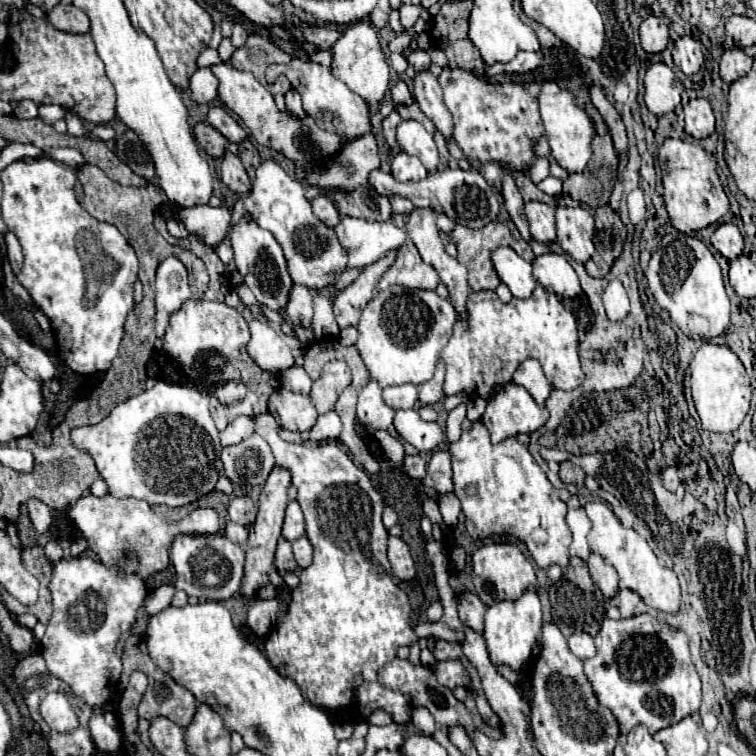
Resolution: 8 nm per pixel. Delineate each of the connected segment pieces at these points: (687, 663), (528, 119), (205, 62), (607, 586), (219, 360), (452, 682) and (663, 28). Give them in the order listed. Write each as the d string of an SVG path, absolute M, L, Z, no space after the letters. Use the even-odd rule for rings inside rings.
M636 615L628 619L604 619L596 635L598 653L584 661L584 671L592 683L598 701L606 705L620 723L620 733L626 735L636 725L646 725L650 735L678 723L700 707L700 677L690 659L688 637L680 629L670 627L666 621L652 615Z
M444 69L438 77L444 105L452 113L452 137L468 161L496 161L510 171L528 171L536 163L536 143L544 137L538 101L522 83L490 83L464 69Z
M206 47L206 49L200 53L200 57L198 57L198 65L200 65L200 67L212 67L212 65L218 65L218 63L222 63L220 55L218 55L216 49L210 49L210 47Z
M596 553L590 555L588 569L590 569L590 575L592 575L596 587L602 591L602 595L606 599L610 599L610 597L614 597L618 593L618 573L600 555L596 555Z
M188 299L182 303L182 307L170 317L170 325L164 335L164 349L182 363L182 369L186 377L196 385L212 385L222 381L236 381L244 383L248 393L240 403L234 405L222 405L222 403L210 403L212 417L216 421L216 427L222 431L234 417L238 415L258 415L268 411L268 397L270 393L280 385L280 379L256 365L256 361L248 355L246 343L250 341L248 323L244 317L230 309L228 305L220 301L206 301L206 299Z
M458 659L438 661L436 667L434 667L434 675L436 675L438 683L448 687L448 689L460 687L460 685L470 685L468 671L462 667L462 663Z
M648 17L640 25L640 41L646 53L662 53L670 41L668 25L658 17Z

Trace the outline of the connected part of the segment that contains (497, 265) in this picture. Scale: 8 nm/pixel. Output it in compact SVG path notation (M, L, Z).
M510 247L496 249L492 255L492 261L494 261L494 269L496 269L500 281L508 285L508 289L514 297L526 299L532 295L532 291L538 283L532 275L532 265L528 261L524 261L520 255L516 255L514 249L510 249Z

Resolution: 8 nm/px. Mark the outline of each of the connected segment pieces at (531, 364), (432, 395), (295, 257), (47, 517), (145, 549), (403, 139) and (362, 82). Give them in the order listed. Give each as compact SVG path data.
M534 359L524 361L524 363L516 369L516 373L514 373L514 383L522 385L540 407L544 407L546 399L548 399L550 393L552 393L550 381L546 379L546 375L542 373L542 367L540 367L538 361L534 361Z
M438 361L434 377L420 385L420 405L434 405L436 401L440 401L444 397L442 383L444 383L444 361Z
M268 159L260 163L250 195L234 205L232 225L234 221L238 221L238 217L242 217L242 213L250 213L260 227L272 231L272 235L284 249L288 271L294 283L306 285L308 289L322 289L332 285L338 273L346 269L346 253L342 245L338 245L334 231L314 217L310 201L304 197L304 187L296 179L292 179L276 161Z
M28 499L26 507L30 511L30 519L32 519L36 531L44 533L52 525L52 509L38 499Z
M92 493L80 497L72 509L68 509L68 519L76 523L76 527L82 531L82 535L88 539L90 549L100 557L102 563L114 565L124 553L124 549L134 549L142 557L142 565L138 567L138 575L142 579L164 571L168 567L168 555L170 555L170 545L176 535L188 533L188 535L206 535L206 533L216 533L220 531L220 519L216 511L212 509L196 509L192 511L186 519L178 523L166 523L156 517L156 513L150 509L146 501L138 499L116 499L112 495L106 497L94 497Z
M414 119L402 121L396 127L396 141L406 153L416 155L426 165L428 171L434 171L438 167L440 159L438 159L436 143L420 121L414 121Z
M358 21L348 25L348 29L336 41L332 49L332 57L334 57L332 69L336 77L340 77L352 91L364 97L370 105L370 111L376 111L380 105L380 99L388 93L388 87L390 87L390 67L384 61L384 55L380 51L374 25L368 21Z

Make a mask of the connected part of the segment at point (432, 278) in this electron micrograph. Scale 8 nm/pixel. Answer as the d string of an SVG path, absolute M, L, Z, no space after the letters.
M408 239L398 249L394 263L380 277L376 289L384 291L392 285L404 285L410 289L436 289L438 283L440 283L438 273L430 265L424 265L416 245Z

